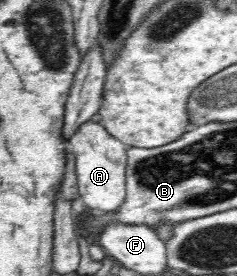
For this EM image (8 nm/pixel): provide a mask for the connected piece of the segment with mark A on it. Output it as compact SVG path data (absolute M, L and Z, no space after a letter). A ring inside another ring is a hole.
M91 120L80 125L76 135L70 139L67 151L74 152L78 197L82 198L92 212L111 212L122 205L127 194L127 148L126 144L108 133L101 123Z

